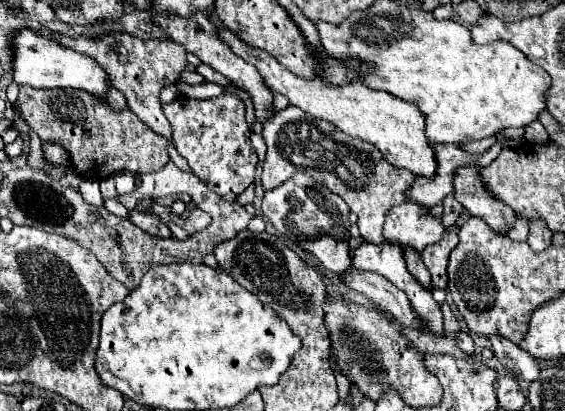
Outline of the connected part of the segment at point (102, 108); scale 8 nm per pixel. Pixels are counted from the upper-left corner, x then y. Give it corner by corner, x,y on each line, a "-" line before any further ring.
20,87
16,105
30,129
42,141
54,141
68,149
72,167
88,179
106,179
118,171
132,171
136,175
156,173
168,163
168,139
152,131
132,109
116,111
106,101
82,89
30,89

